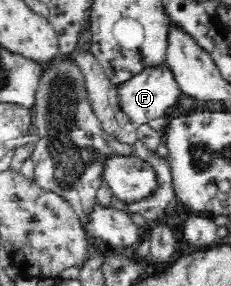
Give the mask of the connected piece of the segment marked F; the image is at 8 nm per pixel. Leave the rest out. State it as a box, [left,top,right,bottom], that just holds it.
[117,63,182,125]

